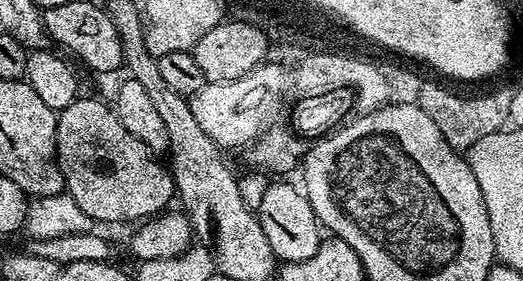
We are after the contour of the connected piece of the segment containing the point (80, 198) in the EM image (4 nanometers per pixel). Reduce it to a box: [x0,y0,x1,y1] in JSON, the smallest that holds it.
[56,96,176,223]

